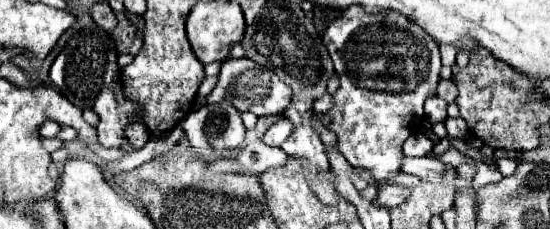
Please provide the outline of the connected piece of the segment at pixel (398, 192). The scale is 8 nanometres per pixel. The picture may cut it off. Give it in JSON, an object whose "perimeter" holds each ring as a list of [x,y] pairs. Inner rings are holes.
{"perimeter":[[[387,184],[387,186],[381,186],[379,194],[377,194],[377,202],[379,206],[385,206],[385,208],[395,208],[397,204],[401,204],[405,200],[405,196],[409,196],[409,190],[405,186],[395,186],[395,184]]]}

